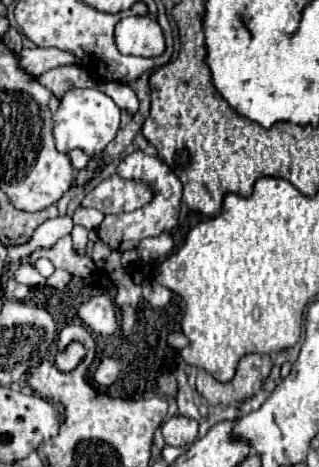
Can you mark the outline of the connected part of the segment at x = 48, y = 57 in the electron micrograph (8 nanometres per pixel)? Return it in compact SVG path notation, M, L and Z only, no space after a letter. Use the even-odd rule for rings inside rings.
M31 47L31 49L23 49L19 53L19 65L33 77L39 77L41 73L53 69L53 67L61 67L61 65L73 65L75 63L75 55L71 55L69 51L59 51L55 47Z

